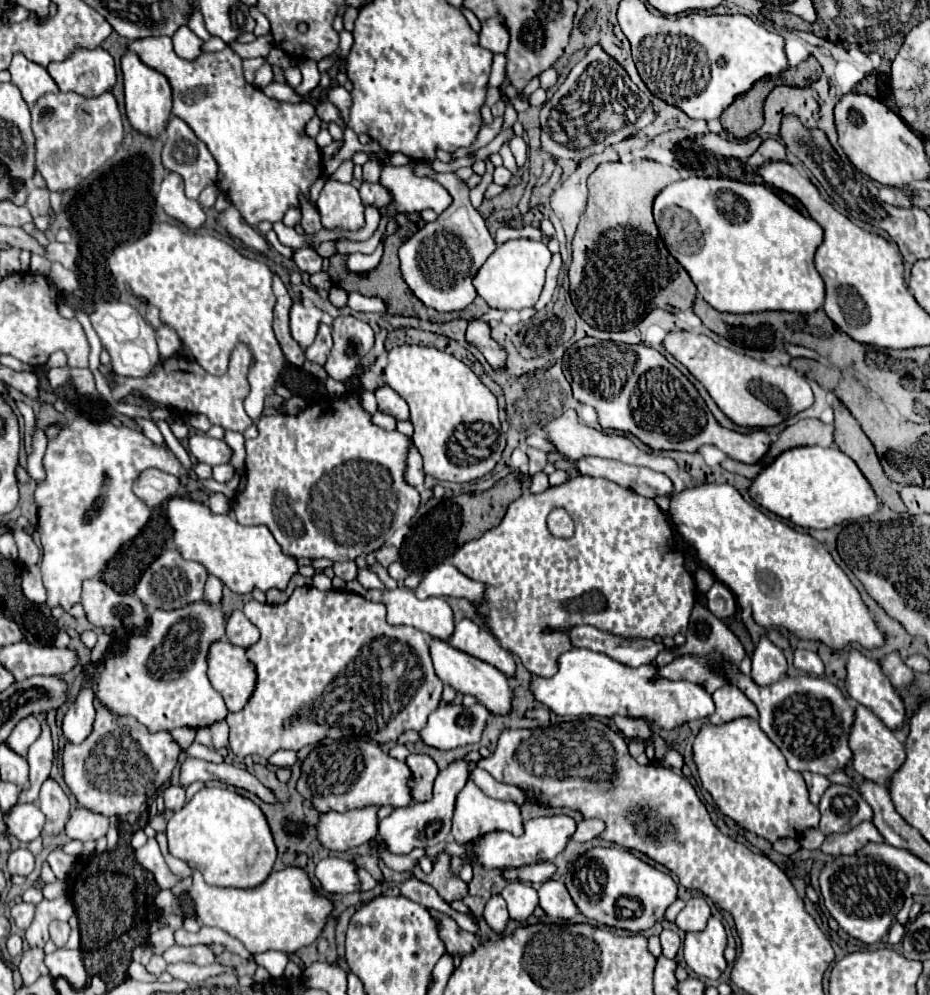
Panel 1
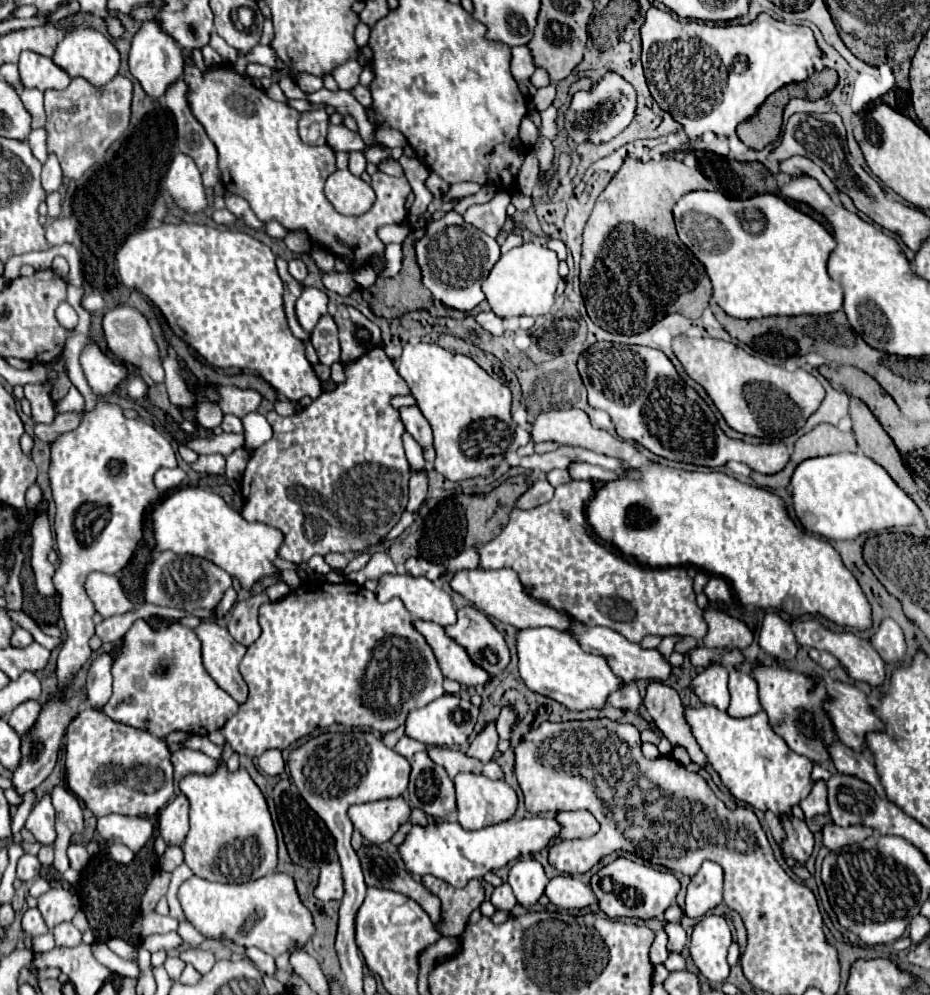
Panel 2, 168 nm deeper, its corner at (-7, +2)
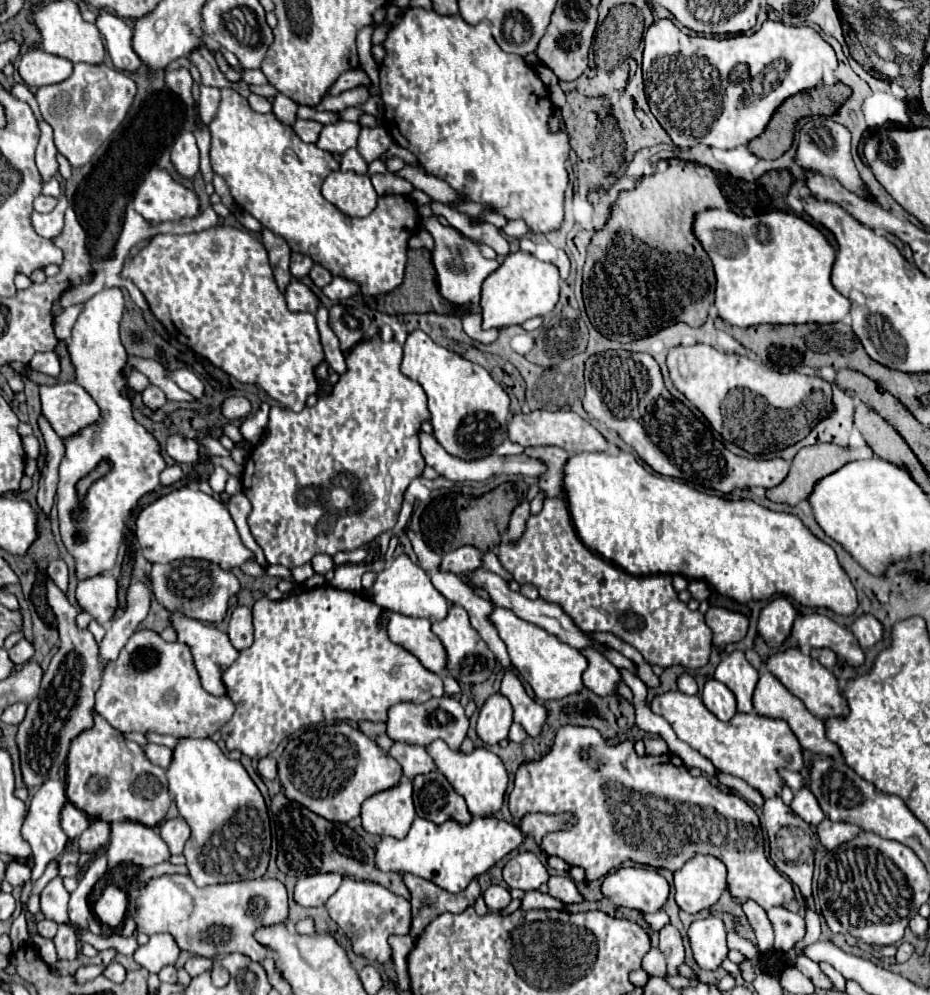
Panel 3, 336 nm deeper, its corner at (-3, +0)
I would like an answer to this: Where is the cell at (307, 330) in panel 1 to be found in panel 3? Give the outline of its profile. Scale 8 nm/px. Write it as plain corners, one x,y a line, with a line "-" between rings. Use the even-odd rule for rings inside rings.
292,280
286,288
286,304
288,304
290,312
316,314
318,306
320,306
320,300
316,298
316,294
308,286
304,286
298,280

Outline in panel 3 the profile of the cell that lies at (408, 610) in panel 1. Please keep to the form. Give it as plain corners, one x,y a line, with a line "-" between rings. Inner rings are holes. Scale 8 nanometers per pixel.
406,554
394,558
390,568
384,568
382,572
378,572
372,592
374,592
374,602
378,606
388,608
392,612
400,612
404,616
428,618
430,622
438,622
438,620
444,620
448,614
446,598
442,598
442,594
438,594
438,590
434,590
430,576
420,566
412,564

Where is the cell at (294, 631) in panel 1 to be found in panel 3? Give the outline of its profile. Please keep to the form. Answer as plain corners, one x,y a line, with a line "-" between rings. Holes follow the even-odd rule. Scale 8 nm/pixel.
316,586
312,590
304,590
300,594
290,594
284,600
272,602
268,598
262,598
254,604
254,644
246,650
240,652
238,660
224,672
222,680
226,684
228,696
232,698
236,712
232,716
232,720
228,724
222,726
220,734
222,740
226,742
228,750
240,750
242,754
260,760
268,754
272,754
276,750
276,746
288,738
290,734
294,734
296,730
300,730
302,726
308,724
316,724
316,722
324,722
324,720
370,720
370,722
386,722
386,714
390,710
390,706
398,704
398,702
428,702
430,698
440,698
444,696
444,688
442,688
442,676
426,670
422,666
422,662
418,662
418,658
414,658
414,654
410,654
408,650
404,650
402,646
398,646
396,642
390,642
388,634
386,634
386,614
388,610
370,602
370,598
360,596
356,592
346,592
346,590
338,590
332,586

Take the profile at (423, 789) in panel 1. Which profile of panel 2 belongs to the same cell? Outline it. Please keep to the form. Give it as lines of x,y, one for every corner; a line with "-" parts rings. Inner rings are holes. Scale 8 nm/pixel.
418,752
410,760
410,802
424,814
434,818
454,818
456,814
456,792
454,782
446,770
434,764
426,752

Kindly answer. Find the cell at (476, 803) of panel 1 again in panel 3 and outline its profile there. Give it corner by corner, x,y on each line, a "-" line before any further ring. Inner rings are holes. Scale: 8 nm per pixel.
436,740
428,746
430,756
434,758
438,770
448,778
448,782
454,786
454,790
464,796
468,810
472,816
492,816
502,808
506,786
508,786
508,774
502,764
502,760
492,754
486,748
474,748
472,754
460,754
458,750
450,750
442,740

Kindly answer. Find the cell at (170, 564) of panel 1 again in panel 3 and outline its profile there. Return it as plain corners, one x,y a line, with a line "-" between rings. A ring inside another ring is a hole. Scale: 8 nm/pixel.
174,560
168,564
152,564
150,570
150,586
154,598
170,612
186,614
188,618
204,620
204,622
220,622
228,610
228,598
234,596
240,588
236,576
232,572
222,570
218,564
206,560

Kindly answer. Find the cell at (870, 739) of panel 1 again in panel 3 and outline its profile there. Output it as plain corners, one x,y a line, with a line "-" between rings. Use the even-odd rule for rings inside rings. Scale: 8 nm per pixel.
790,648
790,650
770,656
766,666
796,698
800,698
804,702
806,710
810,710
816,718
828,720
828,718
836,718
836,716
844,718
848,714
848,702
844,700
838,680
834,678
834,674
828,668
824,668
818,660
810,658
808,654
802,654
800,650

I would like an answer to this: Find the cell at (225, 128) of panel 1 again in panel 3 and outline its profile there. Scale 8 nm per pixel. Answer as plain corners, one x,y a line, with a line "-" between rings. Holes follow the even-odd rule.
222,88
222,100
214,120
208,124
212,136
210,162
216,174
220,174
234,198
234,202
250,212
264,228
282,236
294,252
308,254
314,262
326,266
334,276
344,276
356,280
362,294
386,294
402,284
404,264
406,264
406,242
418,230
420,216
416,206
402,194
386,194
378,198
374,212
366,218
348,218
340,214
324,196
320,194
324,178
338,170
338,160
318,146
304,144
296,132
282,124
274,114
254,112
246,98
242,98
232,88

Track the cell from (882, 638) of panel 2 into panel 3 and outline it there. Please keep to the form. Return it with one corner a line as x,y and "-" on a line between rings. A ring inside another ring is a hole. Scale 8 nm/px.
870,614
860,616
860,618
850,626
850,630
854,632
854,636
858,638
858,642
860,642
860,646
862,646
864,650
872,648
874,644
878,644
878,642
884,638
884,626
880,624
880,620
876,620
876,618
870,616

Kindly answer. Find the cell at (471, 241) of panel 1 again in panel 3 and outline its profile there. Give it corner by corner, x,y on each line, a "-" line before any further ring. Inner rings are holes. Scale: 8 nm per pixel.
434,216
424,218
424,226
434,238
434,248
430,250
430,254
432,254
432,266
436,270
438,292
454,306
480,304
480,286
486,280
486,276
498,268
498,262
484,258
478,244
472,238
466,238
452,226
442,226

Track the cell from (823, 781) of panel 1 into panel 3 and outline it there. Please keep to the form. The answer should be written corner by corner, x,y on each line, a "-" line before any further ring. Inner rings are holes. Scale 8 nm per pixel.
802,788
794,794
794,800
792,800
790,808
792,808
794,814
798,814
810,826
818,826
826,818
822,808
818,806
818,800
814,798
814,794
808,788

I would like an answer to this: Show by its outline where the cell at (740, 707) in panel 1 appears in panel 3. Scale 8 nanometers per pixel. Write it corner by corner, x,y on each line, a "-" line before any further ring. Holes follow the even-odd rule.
734,650
732,654
724,656
714,674
716,680
724,682
736,696
738,712
752,712
752,694
758,684
758,670
748,664
744,652

